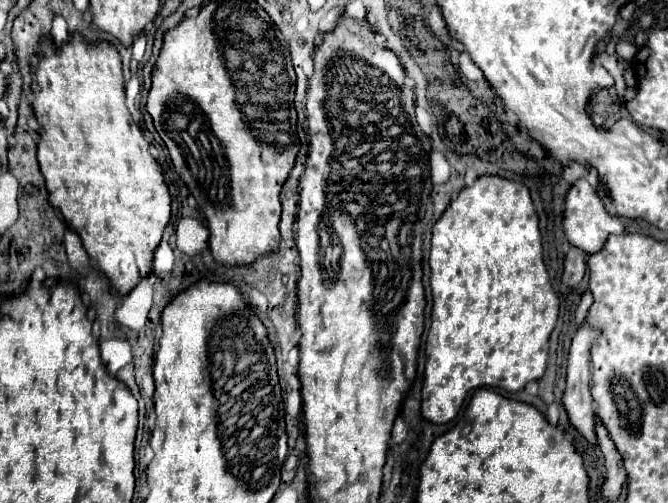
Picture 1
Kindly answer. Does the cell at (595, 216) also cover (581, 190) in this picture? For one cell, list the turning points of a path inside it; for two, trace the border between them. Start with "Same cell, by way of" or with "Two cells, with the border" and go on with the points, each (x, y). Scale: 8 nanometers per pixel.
Same cell, by way of (594, 199)

